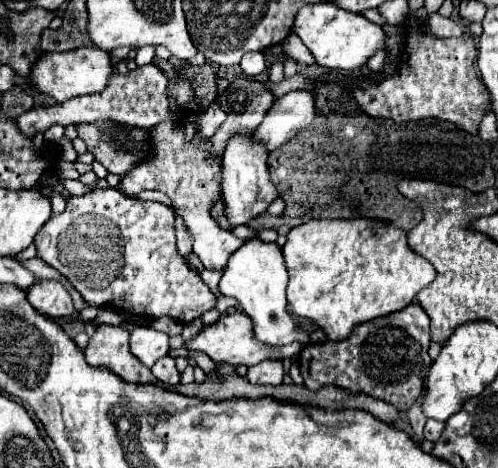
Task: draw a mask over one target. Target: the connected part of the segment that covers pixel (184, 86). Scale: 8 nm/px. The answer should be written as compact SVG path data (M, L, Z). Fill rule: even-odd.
M176 75L174 79L168 81L168 99L172 101L172 117L148 129L150 135L148 157L136 163L126 175L120 177L118 189L126 195L138 195L142 191L152 191L152 189L166 193L174 205L176 215L184 221L184 227L194 241L194 253L200 257L202 265L206 269L224 269L228 257L238 247L242 247L244 241L238 239L232 231L222 229L210 213L212 205L220 201L222 161L204 161L204 145L208 145L208 139L202 139L198 131L194 139L190 139L188 143L184 141L186 117L194 113L190 107L192 97L196 97L196 89L192 89L192 81L188 81L188 77Z

